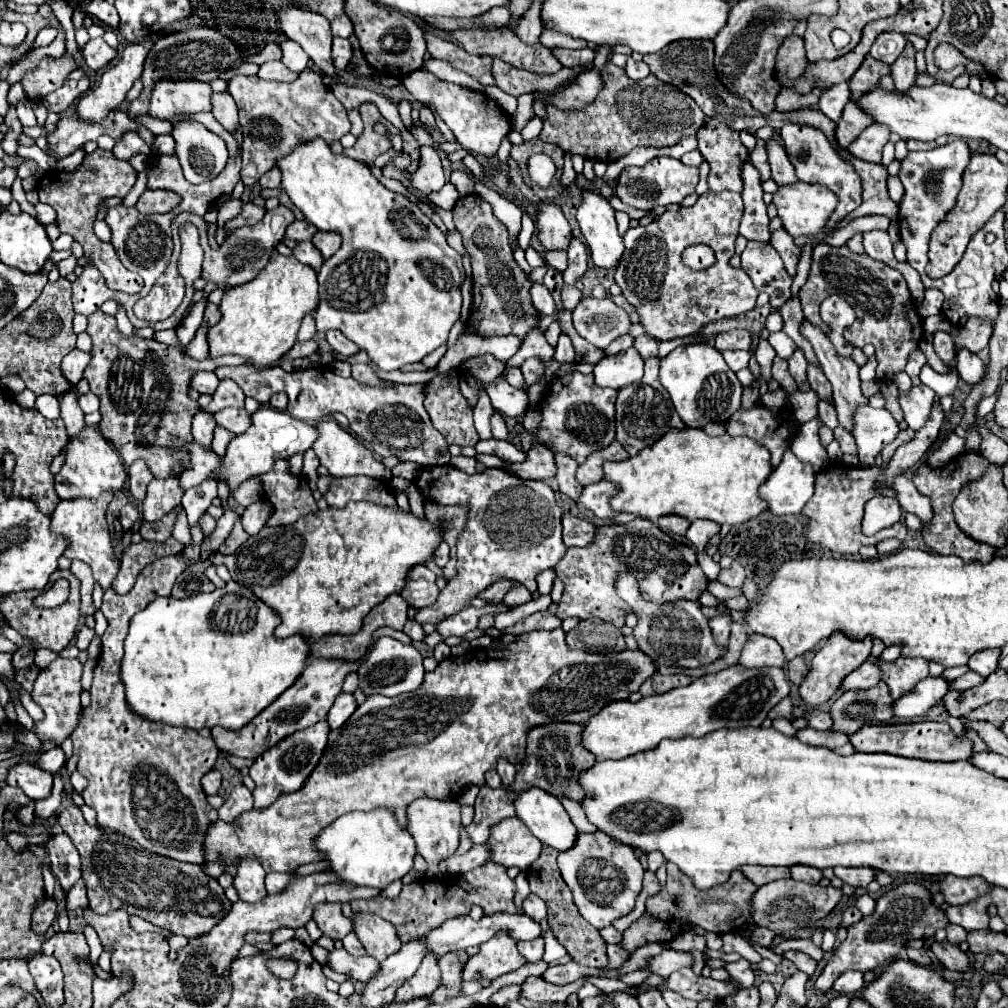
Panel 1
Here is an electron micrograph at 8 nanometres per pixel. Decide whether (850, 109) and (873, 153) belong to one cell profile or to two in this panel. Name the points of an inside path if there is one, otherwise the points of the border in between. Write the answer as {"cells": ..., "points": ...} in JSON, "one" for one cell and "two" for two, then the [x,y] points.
{"cells":"two","points":[[847,149],[863,130],[866,130],[874,123]]}

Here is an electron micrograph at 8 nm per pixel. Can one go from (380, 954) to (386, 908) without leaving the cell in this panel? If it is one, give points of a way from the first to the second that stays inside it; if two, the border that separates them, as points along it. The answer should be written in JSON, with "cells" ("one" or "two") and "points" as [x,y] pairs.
{"cells":"two","points":[[353,912],[378,914],[381,918],[389,921],[397,931],[398,939],[401,940],[402,945]]}

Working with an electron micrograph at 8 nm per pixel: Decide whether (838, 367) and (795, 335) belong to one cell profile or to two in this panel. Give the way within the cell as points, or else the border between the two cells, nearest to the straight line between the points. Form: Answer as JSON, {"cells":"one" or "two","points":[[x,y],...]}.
{"cells":"two","points":[[804,319],[799,330],[801,331],[801,336],[806,341],[809,341],[809,344],[813,347],[813,352],[819,361],[819,365]]}

